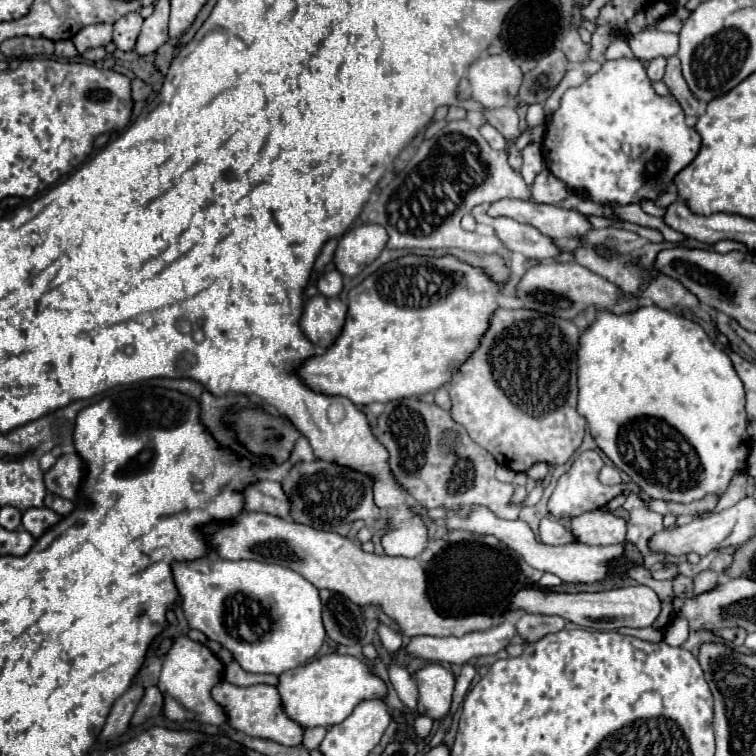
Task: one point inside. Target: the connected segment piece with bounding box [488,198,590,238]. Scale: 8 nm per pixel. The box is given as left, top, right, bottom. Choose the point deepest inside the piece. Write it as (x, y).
(553, 221)

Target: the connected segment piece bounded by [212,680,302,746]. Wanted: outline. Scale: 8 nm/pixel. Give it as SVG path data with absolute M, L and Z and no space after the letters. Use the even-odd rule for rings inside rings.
M222 680L220 684L216 684L212 688L212 698L216 700L216 704L222 706L224 714L228 716L228 724L248 736L274 740L284 746L298 746L302 742L302 728L296 726L296 722L288 720L288 716L284 714L276 686L254 684L248 688L240 688L240 686L234 686L234 684Z

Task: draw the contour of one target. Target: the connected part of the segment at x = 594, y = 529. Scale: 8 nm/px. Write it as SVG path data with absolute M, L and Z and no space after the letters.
M592 510L576 518L574 536L590 546L608 546L626 540L626 522L610 512Z

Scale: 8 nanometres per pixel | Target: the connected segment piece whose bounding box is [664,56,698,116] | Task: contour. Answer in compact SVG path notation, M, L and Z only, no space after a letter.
M678 56L668 58L666 74L664 74L664 84L670 88L670 94L672 94L672 96L676 98L676 102L682 106L684 114L686 114L686 116L696 116L696 112L698 112L698 100L696 100L696 96L690 92L686 80L684 80L684 76L682 76Z

